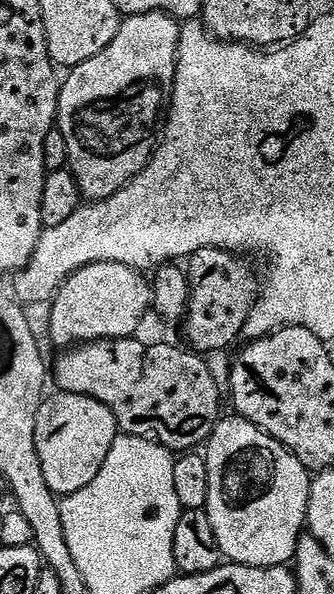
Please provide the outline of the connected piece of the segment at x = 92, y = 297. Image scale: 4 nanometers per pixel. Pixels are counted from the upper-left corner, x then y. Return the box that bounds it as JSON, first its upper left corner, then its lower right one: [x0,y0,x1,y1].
[49,262,152,348]

